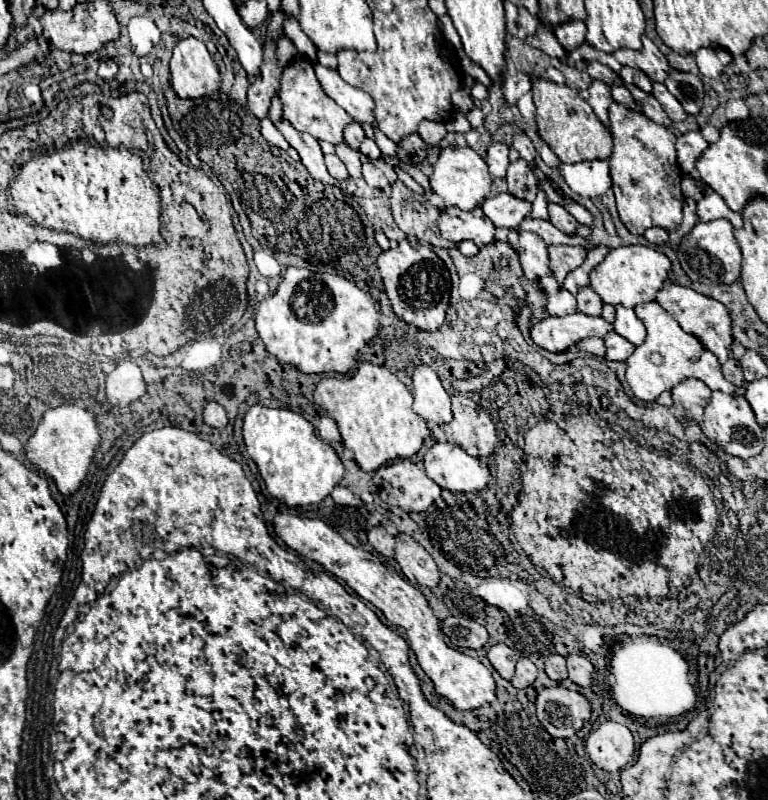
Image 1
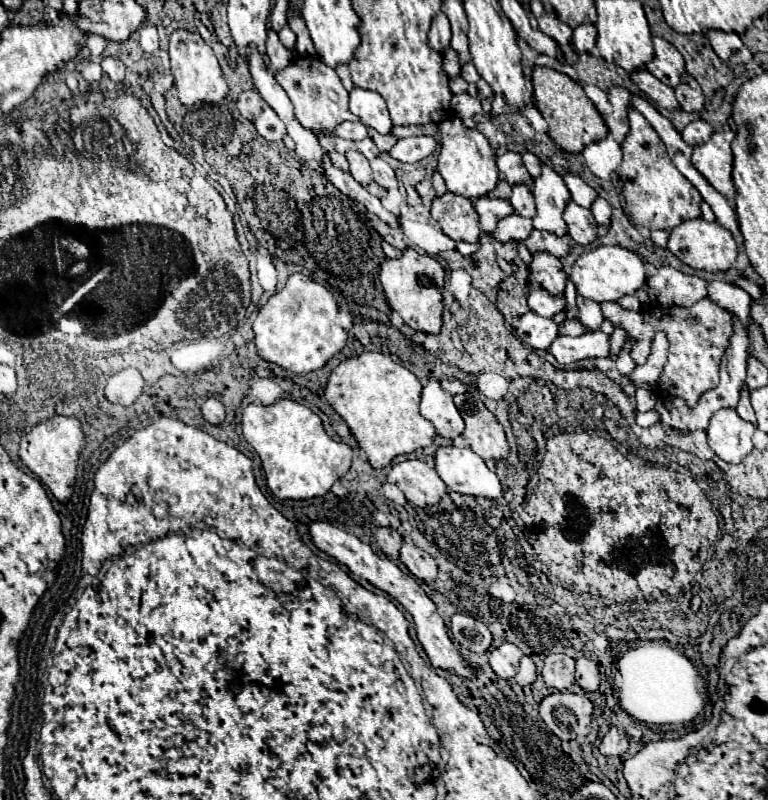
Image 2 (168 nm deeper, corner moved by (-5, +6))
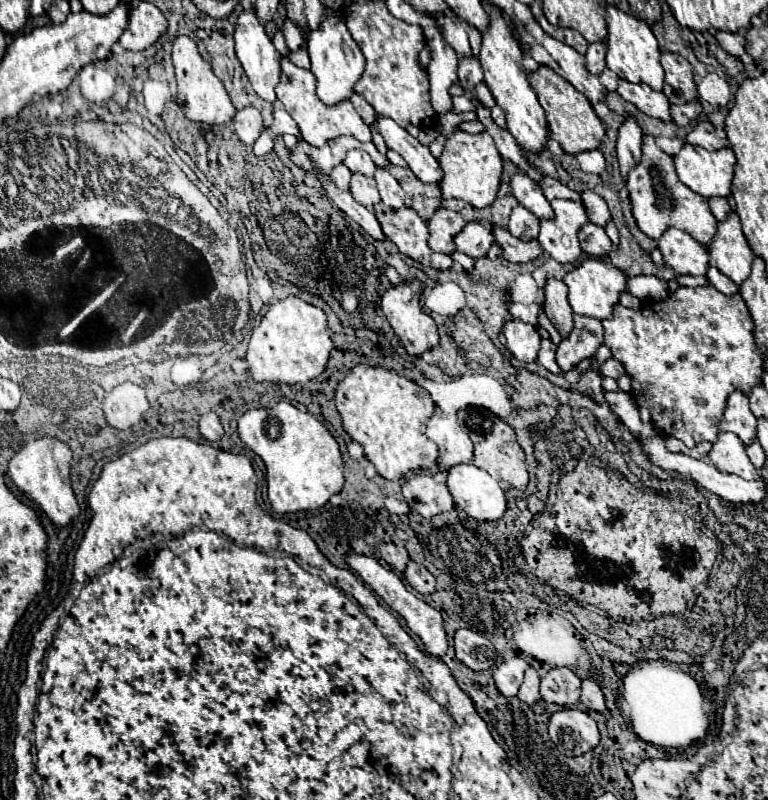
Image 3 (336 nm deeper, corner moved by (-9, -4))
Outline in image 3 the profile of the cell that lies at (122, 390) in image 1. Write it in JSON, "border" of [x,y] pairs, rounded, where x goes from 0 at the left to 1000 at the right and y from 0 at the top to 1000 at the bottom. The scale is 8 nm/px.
{"border":[[[173,478],[150,483],[134,500],[137,525],[150,538],[165,538],[176,533],[194,513],[189,488]]]}

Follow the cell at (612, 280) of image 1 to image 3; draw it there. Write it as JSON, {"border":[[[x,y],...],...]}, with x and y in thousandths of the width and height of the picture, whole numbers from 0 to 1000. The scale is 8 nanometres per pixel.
{"border":[[[764,323],[751,335],[738,340],[733,353],[741,360],[741,380],[749,393],[788,400],[788,398],[798,395],[798,383],[801,383],[801,378],[806,378],[806,368],[814,363],[814,348],[816,345],[809,338],[803,338],[801,333],[796,333],[790,325]]]}

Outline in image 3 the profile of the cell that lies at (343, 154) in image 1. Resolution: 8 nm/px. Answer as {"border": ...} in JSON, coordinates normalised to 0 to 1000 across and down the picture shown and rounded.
{"border":[[[460,218],[460,223],[457,223],[457,243],[467,255],[473,255],[480,263],[493,253],[491,228],[486,223],[473,220],[473,218]]]}

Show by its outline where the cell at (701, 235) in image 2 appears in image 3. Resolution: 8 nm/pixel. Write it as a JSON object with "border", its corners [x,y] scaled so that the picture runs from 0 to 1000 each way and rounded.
{"border":[[[871,285],[855,300],[855,310],[863,318],[863,325],[882,343],[915,345],[923,333],[923,315],[905,298],[884,285]]]}

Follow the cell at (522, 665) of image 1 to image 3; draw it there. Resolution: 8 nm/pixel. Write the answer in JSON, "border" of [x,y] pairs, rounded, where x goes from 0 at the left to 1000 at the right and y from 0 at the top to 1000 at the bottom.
{"border":[[[686,835],[684,850],[681,850],[678,860],[676,860],[673,873],[678,878],[689,880],[689,883],[694,883],[694,880],[699,880],[704,875],[704,870],[702,870],[702,843],[694,835]]]}

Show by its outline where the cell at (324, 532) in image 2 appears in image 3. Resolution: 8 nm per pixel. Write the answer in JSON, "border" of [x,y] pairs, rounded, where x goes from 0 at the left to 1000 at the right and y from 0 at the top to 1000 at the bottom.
{"border":[[[452,693],[452,705],[473,723],[473,728],[491,743],[496,745],[509,763],[514,763],[530,780],[530,785],[535,790],[540,790],[551,805],[553,805],[553,813],[561,818],[561,820],[577,820],[585,810],[582,805],[582,795],[579,795],[579,785],[577,785],[577,773],[574,773],[574,765],[561,760],[556,753],[551,753],[548,748],[543,748],[538,740],[533,740],[527,735],[527,730],[522,728],[522,723],[517,723],[517,718],[507,710],[499,710],[488,698],[483,695],[470,695],[470,693]]]}

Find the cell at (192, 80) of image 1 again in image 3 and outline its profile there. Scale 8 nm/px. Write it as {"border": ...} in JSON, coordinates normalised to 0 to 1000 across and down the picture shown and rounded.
{"border":[[[233,45],[225,53],[225,83],[228,83],[228,95],[230,95],[230,105],[233,105],[233,118],[230,118],[230,130],[236,133],[238,143],[251,150],[251,153],[262,153],[262,155],[296,155],[303,150],[306,145],[306,133],[298,125],[296,113],[290,110],[288,100],[277,93],[275,83],[262,73],[262,68],[257,65],[257,58],[249,48],[243,45]]]}

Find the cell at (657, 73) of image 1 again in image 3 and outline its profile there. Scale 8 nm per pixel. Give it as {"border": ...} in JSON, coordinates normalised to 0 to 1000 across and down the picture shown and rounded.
{"border":[[[866,65],[861,70],[861,80],[866,88],[866,108],[863,118],[874,130],[892,130],[908,123],[908,108],[902,100],[902,85],[900,80],[884,70]]]}

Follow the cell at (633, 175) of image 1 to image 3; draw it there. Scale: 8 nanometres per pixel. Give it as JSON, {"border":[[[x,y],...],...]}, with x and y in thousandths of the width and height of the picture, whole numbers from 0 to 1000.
{"border":[[[837,170],[837,198],[819,215],[816,235],[822,240],[824,270],[837,293],[842,293],[850,300],[858,300],[858,295],[871,283],[879,283],[908,298],[908,303],[913,303],[918,310],[923,310],[923,303],[928,303],[928,293],[934,293],[936,280],[923,260],[923,250],[902,240],[882,223],[876,198],[853,183],[850,170]]]}

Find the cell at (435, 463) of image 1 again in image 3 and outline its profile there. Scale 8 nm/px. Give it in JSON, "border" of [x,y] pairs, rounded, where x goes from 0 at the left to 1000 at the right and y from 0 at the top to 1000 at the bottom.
{"border":[[[598,580],[582,593],[582,610],[592,625],[592,635],[608,640],[618,650],[650,650],[660,638],[660,623],[652,605],[632,588],[616,580]]]}

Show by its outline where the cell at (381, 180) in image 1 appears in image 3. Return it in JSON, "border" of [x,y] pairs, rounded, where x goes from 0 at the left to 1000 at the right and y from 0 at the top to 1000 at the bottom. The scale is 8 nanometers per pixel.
{"border":[[[491,210],[488,213],[488,228],[491,228],[491,235],[493,235],[493,243],[496,243],[496,253],[507,260],[522,260],[527,255],[527,240],[525,235],[520,233],[520,228],[499,210]]]}

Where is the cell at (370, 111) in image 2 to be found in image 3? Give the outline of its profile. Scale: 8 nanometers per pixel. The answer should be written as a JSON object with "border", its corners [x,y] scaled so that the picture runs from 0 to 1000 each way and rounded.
{"border":[[[501,145],[491,148],[488,163],[501,173],[501,180],[509,188],[520,190],[527,198],[530,208],[538,213],[538,218],[548,228],[574,230],[574,208],[564,198],[564,193],[559,190],[556,183],[551,183],[543,173],[530,168],[527,160],[522,160],[517,153],[512,153],[509,148],[501,148]]]}

